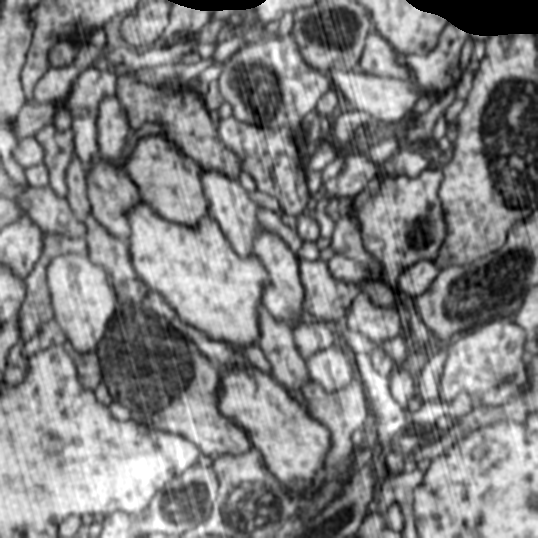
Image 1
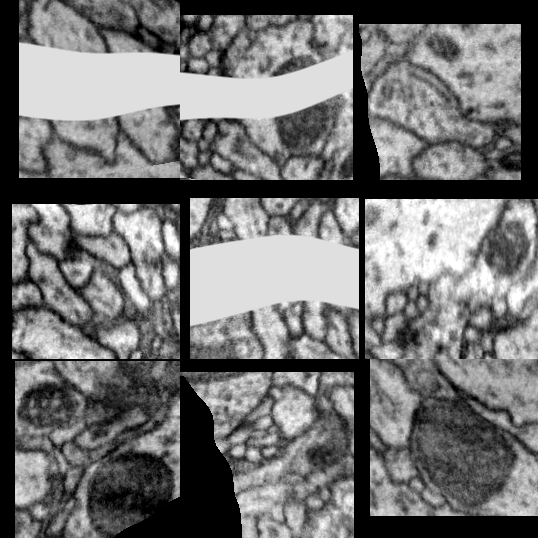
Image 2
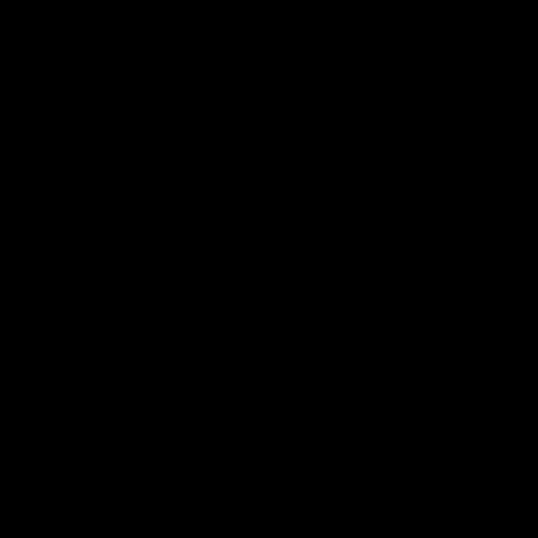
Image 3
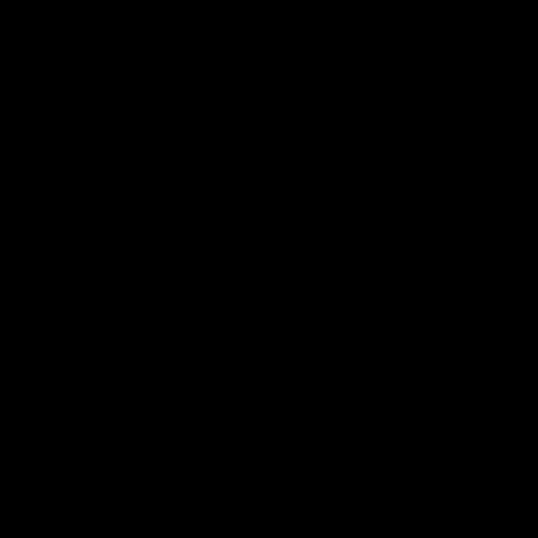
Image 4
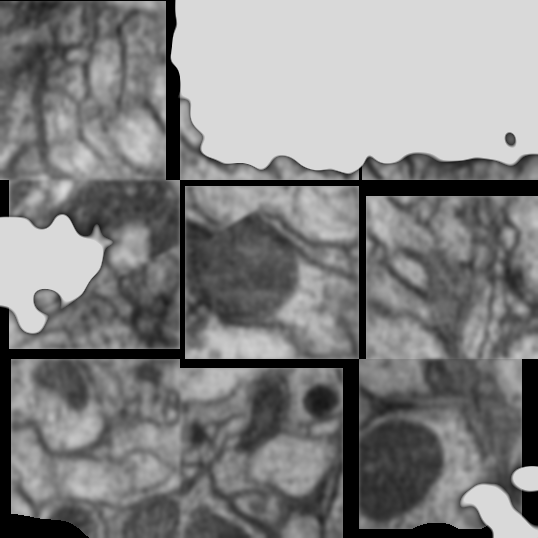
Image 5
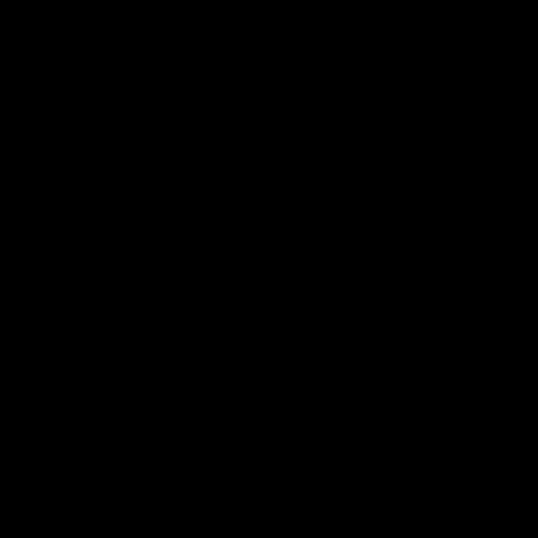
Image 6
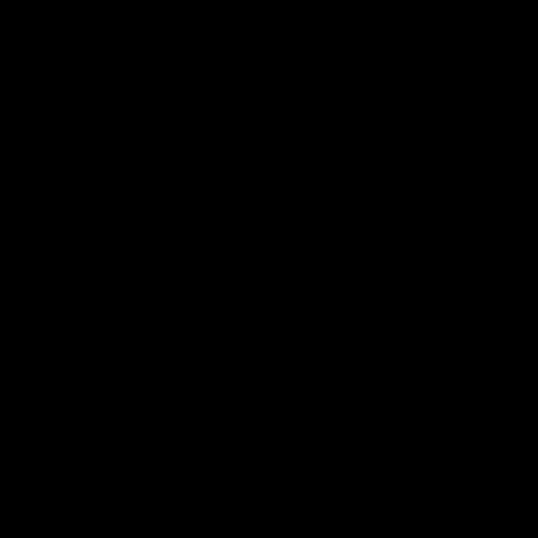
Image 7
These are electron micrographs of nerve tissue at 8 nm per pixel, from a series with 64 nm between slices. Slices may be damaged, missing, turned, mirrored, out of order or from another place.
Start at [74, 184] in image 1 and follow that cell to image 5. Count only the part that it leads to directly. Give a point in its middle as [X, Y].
[94, 132]

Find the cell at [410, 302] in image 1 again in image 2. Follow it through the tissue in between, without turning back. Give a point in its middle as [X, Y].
[232, 142]

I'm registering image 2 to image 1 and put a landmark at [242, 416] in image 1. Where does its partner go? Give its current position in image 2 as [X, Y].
[19, 343]

